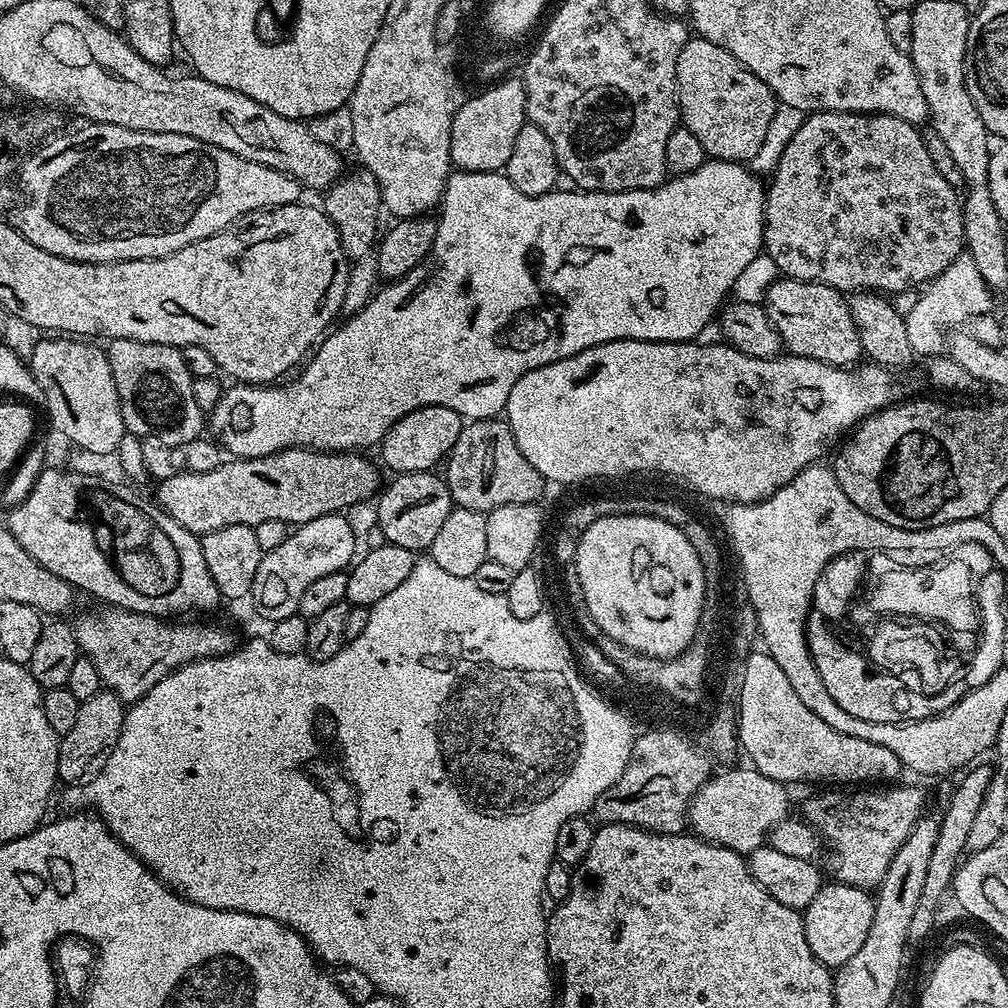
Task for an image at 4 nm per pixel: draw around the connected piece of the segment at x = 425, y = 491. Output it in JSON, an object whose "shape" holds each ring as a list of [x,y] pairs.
{"shape":[[[435,471],[405,472],[392,478],[396,480],[389,482],[388,489],[386,484],[379,493],[375,501],[376,520],[380,523],[381,534],[384,535],[381,537],[387,543],[402,546],[415,553],[419,553],[420,548],[431,549],[434,537],[438,535],[438,530],[442,530],[454,507],[447,479],[443,475],[436,475]]]}

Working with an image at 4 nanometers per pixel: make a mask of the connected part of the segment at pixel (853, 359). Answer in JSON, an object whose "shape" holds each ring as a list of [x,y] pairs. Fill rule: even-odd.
{"shape":[[[777,278],[766,290],[762,307],[778,330],[781,345],[791,355],[805,356],[836,368],[855,365],[861,359],[859,336],[851,320],[849,301],[837,288],[818,282]]]}

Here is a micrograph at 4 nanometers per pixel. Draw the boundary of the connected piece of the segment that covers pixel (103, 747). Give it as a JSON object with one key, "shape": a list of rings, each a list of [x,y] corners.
{"shape":[[[101,690],[80,702],[78,719],[75,720],[73,728],[60,737],[58,777],[63,783],[65,780],[65,785],[79,786],[98,778],[98,774],[104,771],[106,758],[110,758],[118,746],[125,715],[124,701],[107,690]]]}

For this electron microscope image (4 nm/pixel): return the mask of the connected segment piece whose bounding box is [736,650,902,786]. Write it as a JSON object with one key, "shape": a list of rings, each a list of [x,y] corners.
{"shape":[[[752,650],[743,658],[744,677],[740,680],[740,694],[738,690],[738,715],[736,718],[737,730],[739,732],[739,747],[748,751],[751,767],[757,768],[762,774],[766,774],[766,778],[774,778],[779,784],[785,786],[793,786],[792,784],[820,784],[816,786],[868,786],[871,780],[888,780],[884,782],[896,782],[901,779],[902,765],[897,756],[891,750],[886,750],[886,746],[878,746],[878,742],[866,742],[863,738],[850,738],[850,734],[842,734],[842,730],[834,730],[834,726],[830,726],[826,722],[822,722],[822,718],[818,718],[818,714],[814,714],[814,710],[810,710],[802,702],[802,698],[798,698],[798,694],[794,694],[794,686],[790,686],[790,682],[786,679],[786,674],[782,674],[782,666],[778,666],[778,662],[774,662],[774,658],[766,650]]]}

